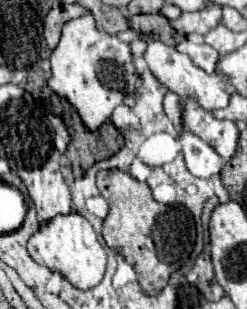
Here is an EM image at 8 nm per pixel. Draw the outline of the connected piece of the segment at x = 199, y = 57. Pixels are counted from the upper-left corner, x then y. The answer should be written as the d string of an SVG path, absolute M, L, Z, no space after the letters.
M183 40L175 46L179 52L185 52L199 68L203 68L207 74L215 74L217 68L217 60L219 60L219 52L215 52L215 48L211 48L209 44L195 44L191 40Z

